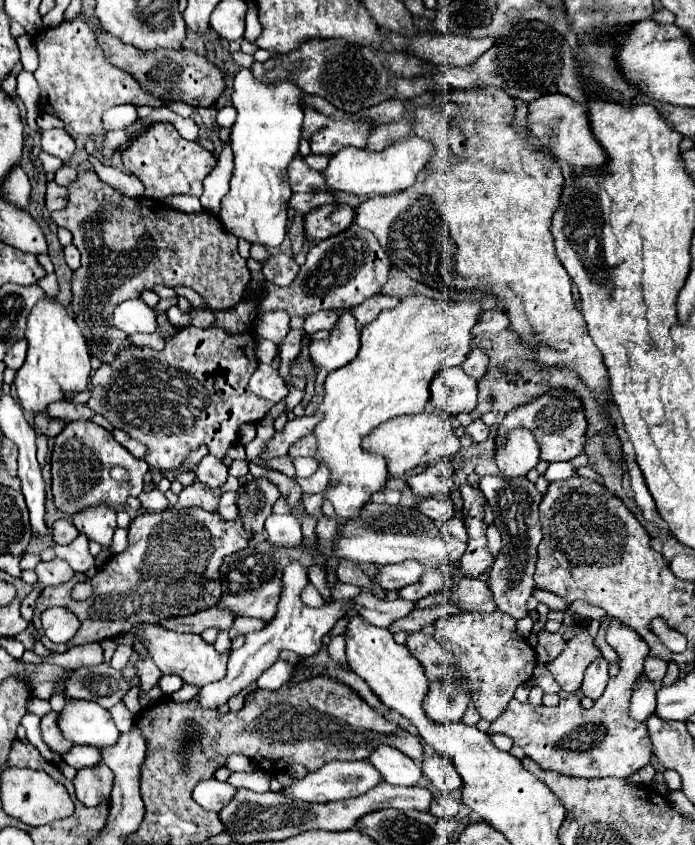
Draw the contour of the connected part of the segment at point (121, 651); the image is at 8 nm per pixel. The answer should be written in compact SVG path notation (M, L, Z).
M118 645L111 660L111 666L117 670L125 668L134 652L133 647L127 645Z

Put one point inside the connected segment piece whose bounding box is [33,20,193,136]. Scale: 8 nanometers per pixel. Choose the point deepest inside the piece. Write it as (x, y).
(78, 83)

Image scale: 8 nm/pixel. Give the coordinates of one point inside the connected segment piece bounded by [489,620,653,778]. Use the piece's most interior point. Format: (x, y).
(603, 741)

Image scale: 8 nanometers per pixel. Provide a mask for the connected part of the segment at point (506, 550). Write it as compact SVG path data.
M483 476L479 488L485 494L489 506L493 508L495 514L493 524L499 528L503 540L503 546L499 550L499 556L495 558L495 564L491 568L491 578L487 584L493 592L493 600L497 608L509 612L515 620L519 620L527 614L525 604L531 592L535 590L533 572L537 564L537 546L541 542L541 524L539 524L537 506L541 502L541 494L527 478L507 480L503 476Z

